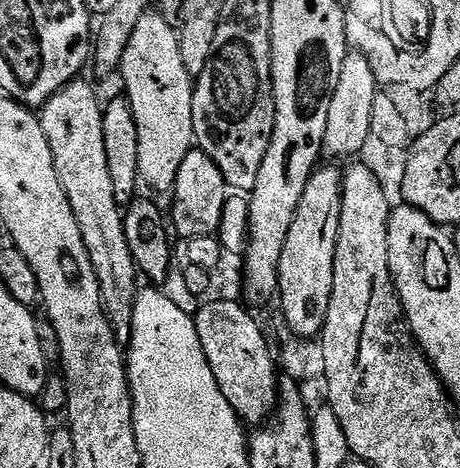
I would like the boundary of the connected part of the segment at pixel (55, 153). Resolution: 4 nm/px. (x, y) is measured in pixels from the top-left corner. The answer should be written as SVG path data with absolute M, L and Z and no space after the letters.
M75 78L66 84L40 109L44 138L52 146L52 158L56 162L56 174L68 202L72 202L72 214L80 222L80 234L100 282L102 309L112 326L114 336L122 346L129 345L132 330L134 298L140 291L140 273L134 265L132 250L124 234L123 209L112 194L112 178L108 175L108 154L104 154L104 108L98 105L98 96L90 84Z

